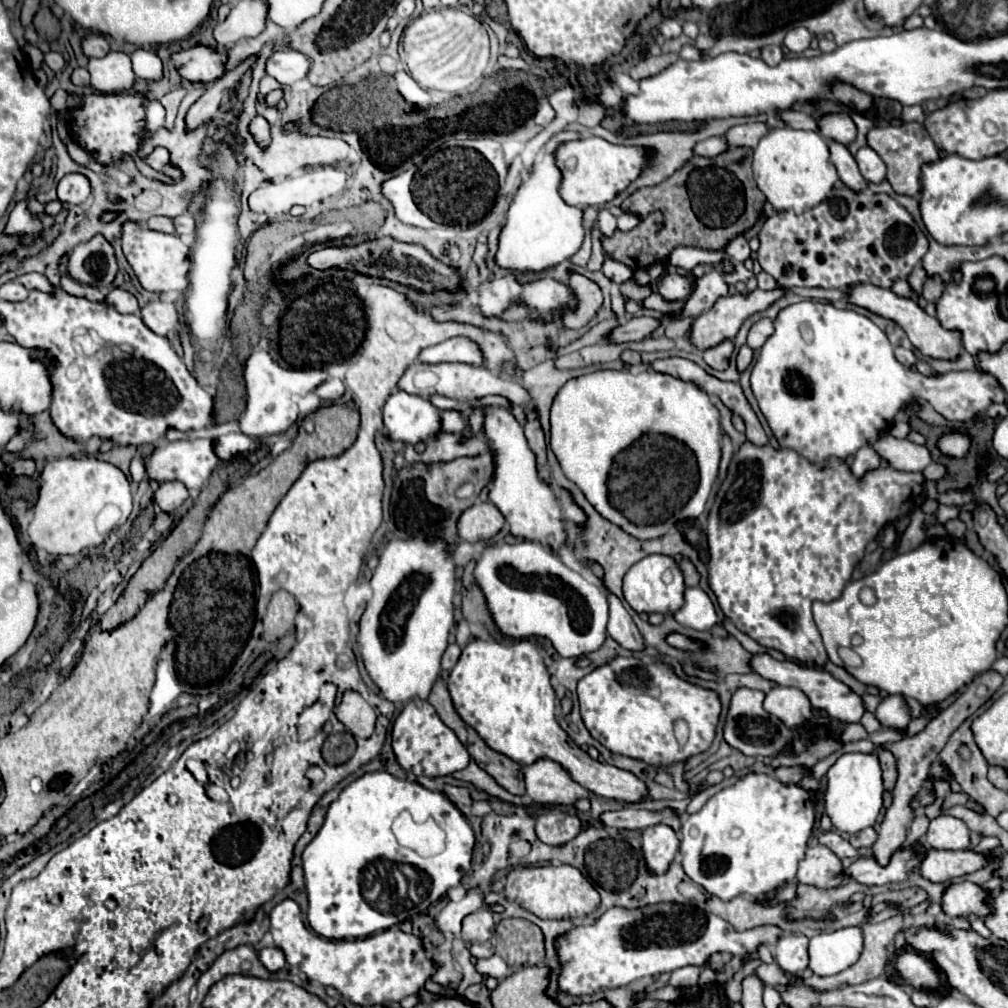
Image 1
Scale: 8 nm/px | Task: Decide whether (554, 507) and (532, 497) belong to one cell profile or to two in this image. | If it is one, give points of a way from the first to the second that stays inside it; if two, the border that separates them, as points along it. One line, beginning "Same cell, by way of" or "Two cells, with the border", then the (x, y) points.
Same cell, by way of (543, 502)

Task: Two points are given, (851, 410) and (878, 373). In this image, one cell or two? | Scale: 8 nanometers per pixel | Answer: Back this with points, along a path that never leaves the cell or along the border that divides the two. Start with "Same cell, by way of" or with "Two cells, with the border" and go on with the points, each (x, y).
Same cell, by way of (860, 392)

